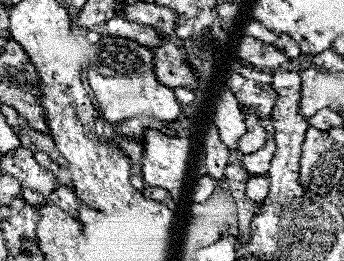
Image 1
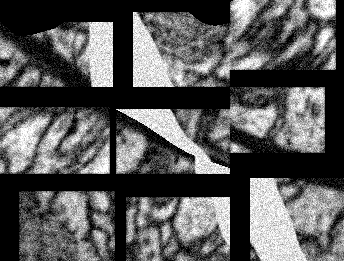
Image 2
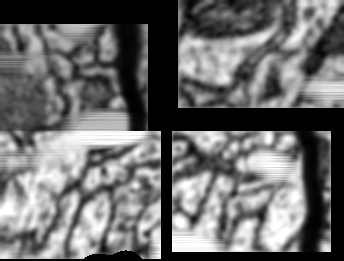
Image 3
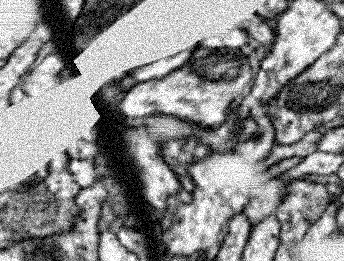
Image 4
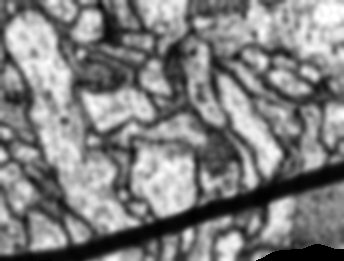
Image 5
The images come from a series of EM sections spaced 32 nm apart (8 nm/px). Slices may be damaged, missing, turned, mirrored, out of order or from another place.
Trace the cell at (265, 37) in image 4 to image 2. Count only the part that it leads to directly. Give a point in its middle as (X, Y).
(324, 6)

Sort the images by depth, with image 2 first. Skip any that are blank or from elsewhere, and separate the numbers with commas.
2, 5, 1, 3, 4

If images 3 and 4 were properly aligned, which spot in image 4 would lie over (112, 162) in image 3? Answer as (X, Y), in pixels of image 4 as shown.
(277, 181)

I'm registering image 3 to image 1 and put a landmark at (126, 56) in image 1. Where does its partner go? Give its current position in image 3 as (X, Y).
(216, 11)

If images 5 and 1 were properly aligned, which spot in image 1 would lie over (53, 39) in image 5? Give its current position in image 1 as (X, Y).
(64, 24)

